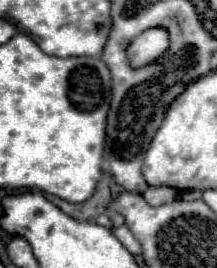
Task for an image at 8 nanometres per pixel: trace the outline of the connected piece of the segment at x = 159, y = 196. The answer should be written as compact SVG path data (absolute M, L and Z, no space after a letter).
M148 187L148 189L142 193L142 197L144 197L150 205L158 207L158 205L164 205L164 203L172 203L172 201L178 197L178 191L174 191L174 189L170 189L170 187Z

